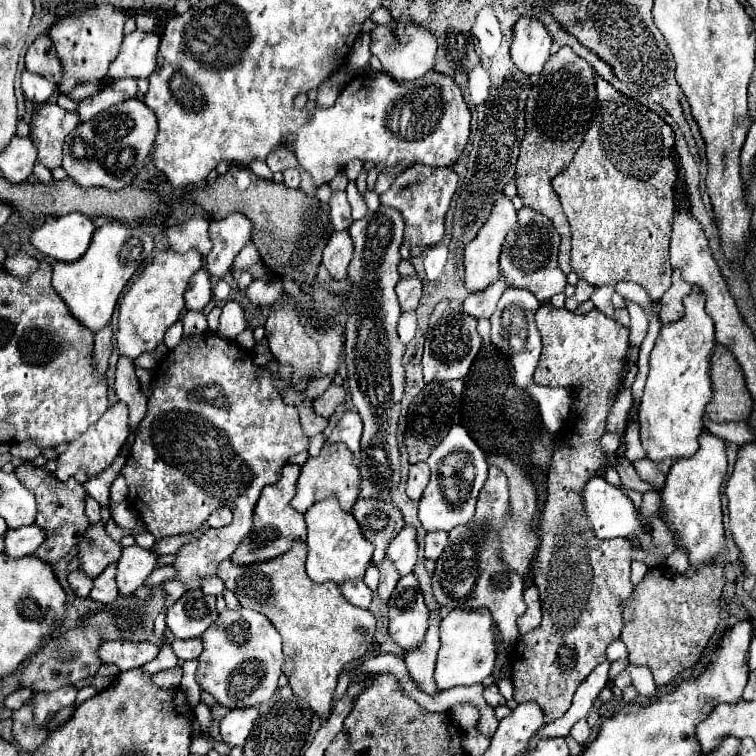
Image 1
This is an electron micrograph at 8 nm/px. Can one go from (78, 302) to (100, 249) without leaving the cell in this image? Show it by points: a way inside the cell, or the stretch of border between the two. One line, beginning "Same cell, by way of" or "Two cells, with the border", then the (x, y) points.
Same cell, by way of (89, 277)

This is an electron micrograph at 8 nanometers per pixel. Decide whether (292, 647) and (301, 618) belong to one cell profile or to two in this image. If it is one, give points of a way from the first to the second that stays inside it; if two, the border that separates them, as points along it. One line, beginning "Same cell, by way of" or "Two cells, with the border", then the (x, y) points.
Same cell, by way of (287, 630)

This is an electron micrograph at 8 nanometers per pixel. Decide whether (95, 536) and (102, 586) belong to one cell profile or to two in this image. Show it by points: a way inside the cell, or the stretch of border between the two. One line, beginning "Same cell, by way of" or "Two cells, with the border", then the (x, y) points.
Two cells, with the border (93, 579), (97, 578), (99, 574), (102, 574), (105, 571), (105, 568), (107, 568), (107, 566), (110, 566), (114, 563), (118, 563)

